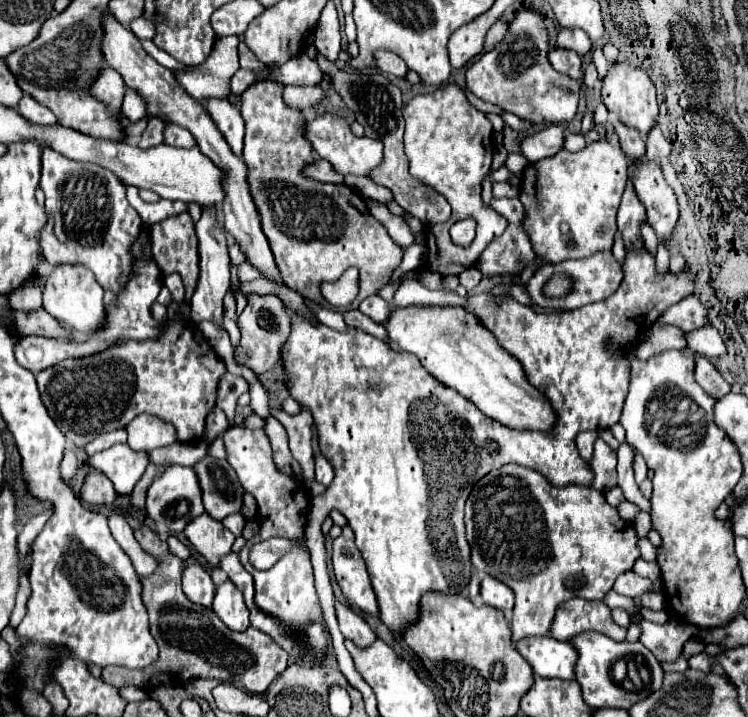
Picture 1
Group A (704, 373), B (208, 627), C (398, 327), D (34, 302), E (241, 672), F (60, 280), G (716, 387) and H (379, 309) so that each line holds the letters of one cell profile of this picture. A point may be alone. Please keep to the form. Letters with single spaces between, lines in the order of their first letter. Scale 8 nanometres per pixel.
A G
B E
C
D
F
H

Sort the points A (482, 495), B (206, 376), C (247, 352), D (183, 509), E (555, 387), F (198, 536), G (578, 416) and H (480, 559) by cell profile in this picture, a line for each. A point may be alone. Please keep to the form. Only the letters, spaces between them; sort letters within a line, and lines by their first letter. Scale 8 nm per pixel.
A H
B
C
D
E G
F

